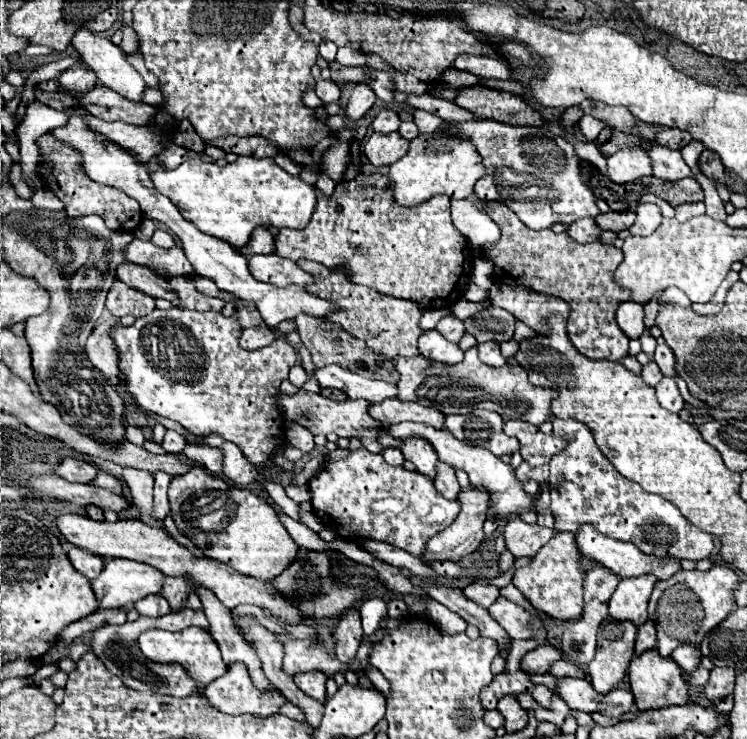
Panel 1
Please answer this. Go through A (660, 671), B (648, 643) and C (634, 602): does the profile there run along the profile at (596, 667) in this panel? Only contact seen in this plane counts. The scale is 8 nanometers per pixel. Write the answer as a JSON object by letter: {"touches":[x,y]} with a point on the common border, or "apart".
{"A":{"touches":[628,666]},"B":{"touches":[634,642]},"C":{"touches":[624,620]}}

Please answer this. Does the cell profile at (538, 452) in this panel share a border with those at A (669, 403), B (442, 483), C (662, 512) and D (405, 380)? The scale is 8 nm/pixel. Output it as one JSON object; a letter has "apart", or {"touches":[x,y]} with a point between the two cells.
{"A":"apart","B":"apart","C":{"touches":[560,451]},"D":{"touches":[523,419]}}

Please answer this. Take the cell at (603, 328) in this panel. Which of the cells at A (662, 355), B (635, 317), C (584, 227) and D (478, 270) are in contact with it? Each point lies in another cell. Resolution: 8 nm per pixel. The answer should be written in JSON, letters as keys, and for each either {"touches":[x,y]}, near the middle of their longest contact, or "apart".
{"A":"apart","B":{"touches":[617,322]},"C":{"touches":[578,241]},"D":{"touches":[491,259]}}

